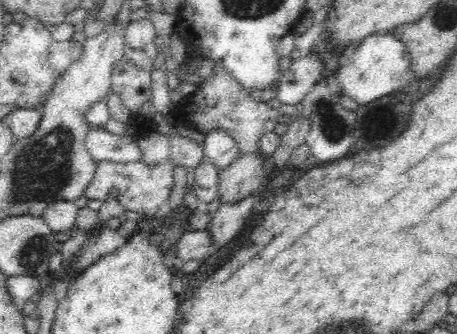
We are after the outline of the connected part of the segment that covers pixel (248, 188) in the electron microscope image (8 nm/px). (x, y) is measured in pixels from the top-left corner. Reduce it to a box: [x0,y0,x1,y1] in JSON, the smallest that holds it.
[218,153,267,203]

